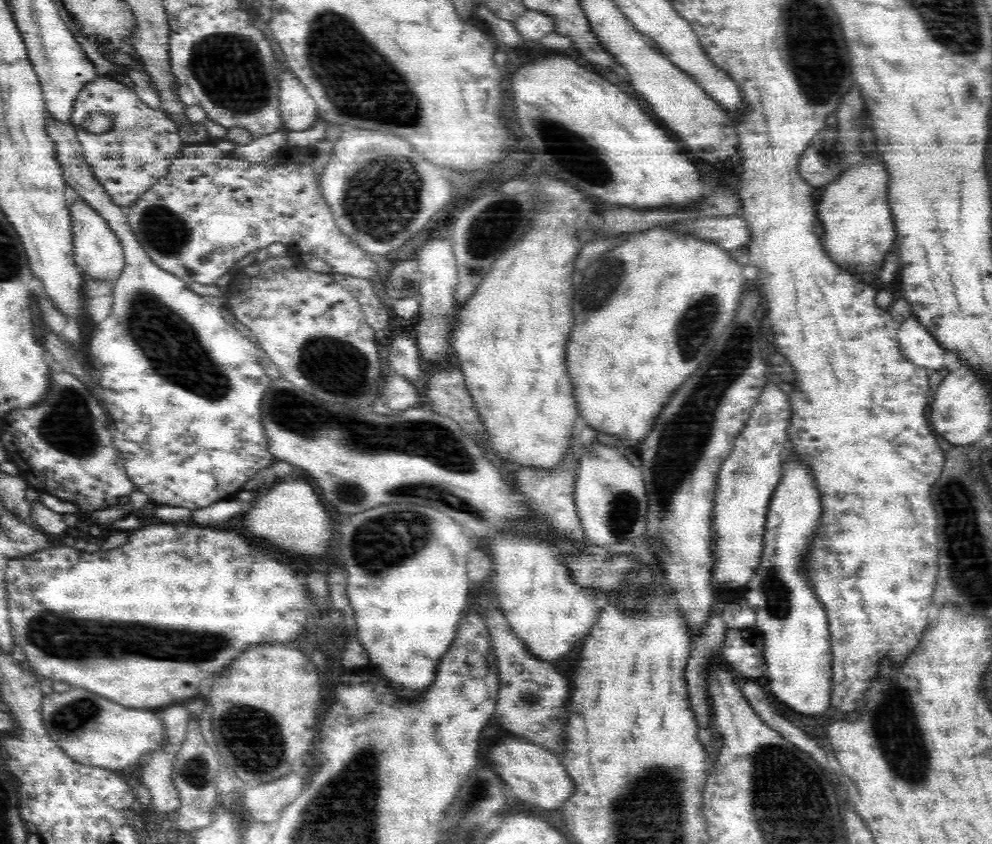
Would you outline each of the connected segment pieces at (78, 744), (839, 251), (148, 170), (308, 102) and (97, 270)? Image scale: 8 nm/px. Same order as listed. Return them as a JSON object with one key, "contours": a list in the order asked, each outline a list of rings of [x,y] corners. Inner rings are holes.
{"contours":[[[[72,688],[60,693],[48,690],[41,708],[48,736],[74,759],[87,766],[110,771],[134,768],[154,750],[164,746],[164,723],[156,712],[124,708],[85,688]]],[[[864,157],[859,163],[848,167],[844,174],[823,190],[822,202],[819,203],[817,218],[826,232],[826,236],[822,238],[825,254],[830,254],[832,262],[840,264],[844,271],[854,276],[868,273],[877,275],[885,254],[892,250],[896,238],[896,225],[888,204],[888,171],[880,157]]],[[[104,77],[88,82],[84,89],[78,92],[70,124],[76,128],[84,159],[94,176],[111,196],[114,204],[127,209],[152,188],[158,178],[168,172],[166,166],[179,157],[184,147],[178,135],[177,124],[172,119],[164,112],[148,107],[138,98],[130,84],[120,84],[119,81],[106,80]],[[97,112],[102,112],[112,119],[113,130],[104,134],[92,134],[79,128],[82,121]]],[[[278,66],[279,74],[279,109],[283,128],[288,131],[303,131],[323,120],[319,118],[316,103],[312,96],[305,90],[297,77]]],[[[76,199],[68,206],[68,212],[72,222],[73,257],[77,266],[87,278],[115,282],[124,268],[124,251],[117,234],[110,228],[108,221],[84,199]]]]}

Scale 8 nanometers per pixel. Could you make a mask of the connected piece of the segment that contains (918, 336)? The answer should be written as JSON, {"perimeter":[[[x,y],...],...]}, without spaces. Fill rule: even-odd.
{"perimeter":[[[912,315],[899,324],[897,339],[900,354],[918,367],[938,371],[943,366],[960,366],[956,356],[952,356],[952,351],[942,349],[940,343],[928,334],[928,329],[920,326]]]}

